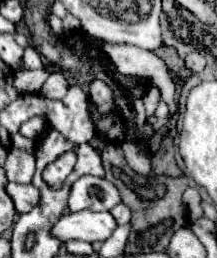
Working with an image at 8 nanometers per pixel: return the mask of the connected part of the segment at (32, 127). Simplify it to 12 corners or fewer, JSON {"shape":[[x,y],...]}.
{"shape":[[43,117],[29,119],[19,131],[25,137],[39,139]]}

